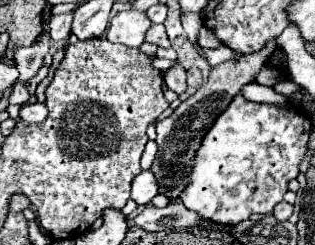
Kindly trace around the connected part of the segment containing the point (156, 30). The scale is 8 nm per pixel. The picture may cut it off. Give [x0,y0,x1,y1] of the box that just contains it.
[146,24,170,48]

